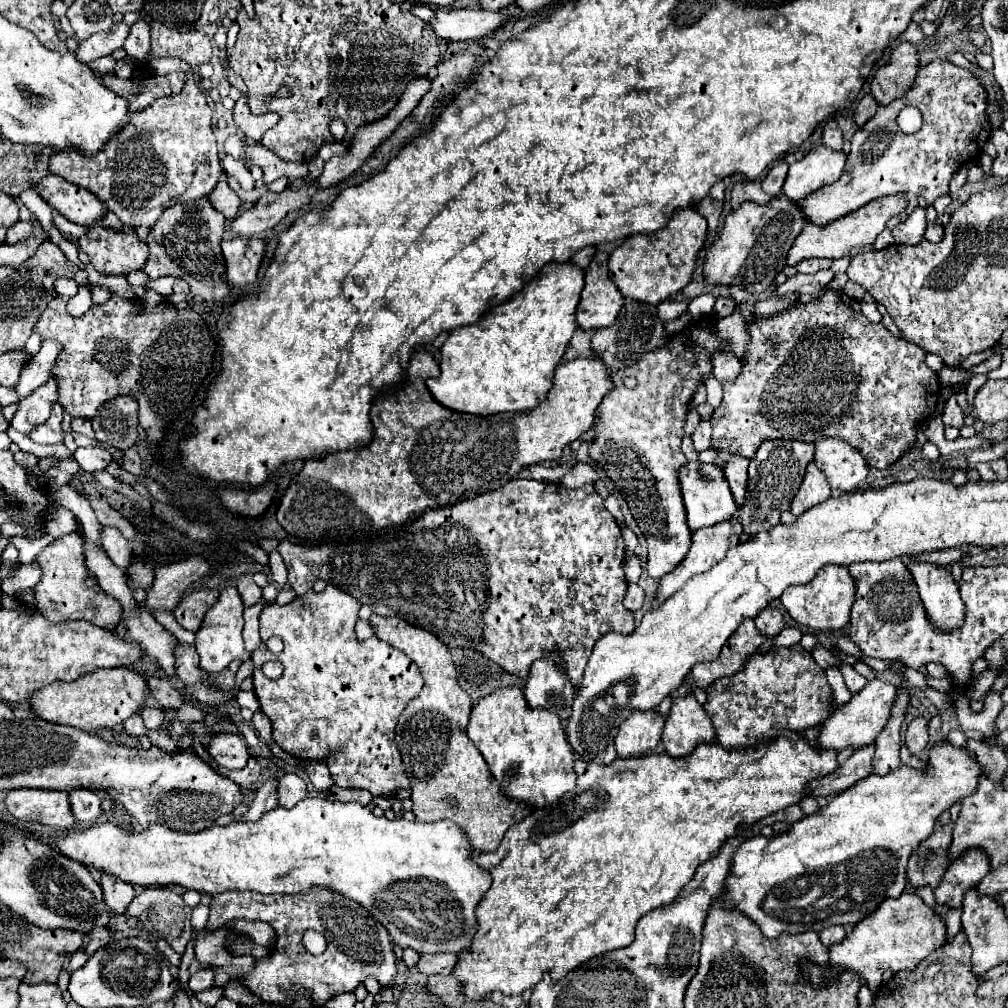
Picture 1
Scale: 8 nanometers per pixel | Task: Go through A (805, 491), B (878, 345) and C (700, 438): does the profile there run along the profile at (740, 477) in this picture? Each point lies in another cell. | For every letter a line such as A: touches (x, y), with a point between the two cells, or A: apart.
A: apart
B: touches (738, 454)
C: apart

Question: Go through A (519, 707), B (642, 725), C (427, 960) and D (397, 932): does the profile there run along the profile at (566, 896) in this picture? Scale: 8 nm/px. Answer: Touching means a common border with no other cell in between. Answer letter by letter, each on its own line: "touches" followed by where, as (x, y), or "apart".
A: touches (560, 797)
B: touches (636, 755)
C: touches (453, 964)
D: touches (479, 900)

